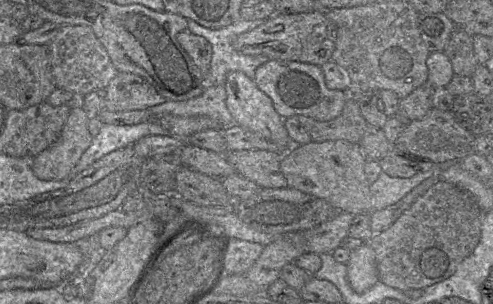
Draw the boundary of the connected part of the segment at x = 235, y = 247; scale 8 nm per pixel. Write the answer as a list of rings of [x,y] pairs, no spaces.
[[[229,239],[224,260],[224,273],[245,275],[256,262],[264,246],[258,243],[239,239]]]

